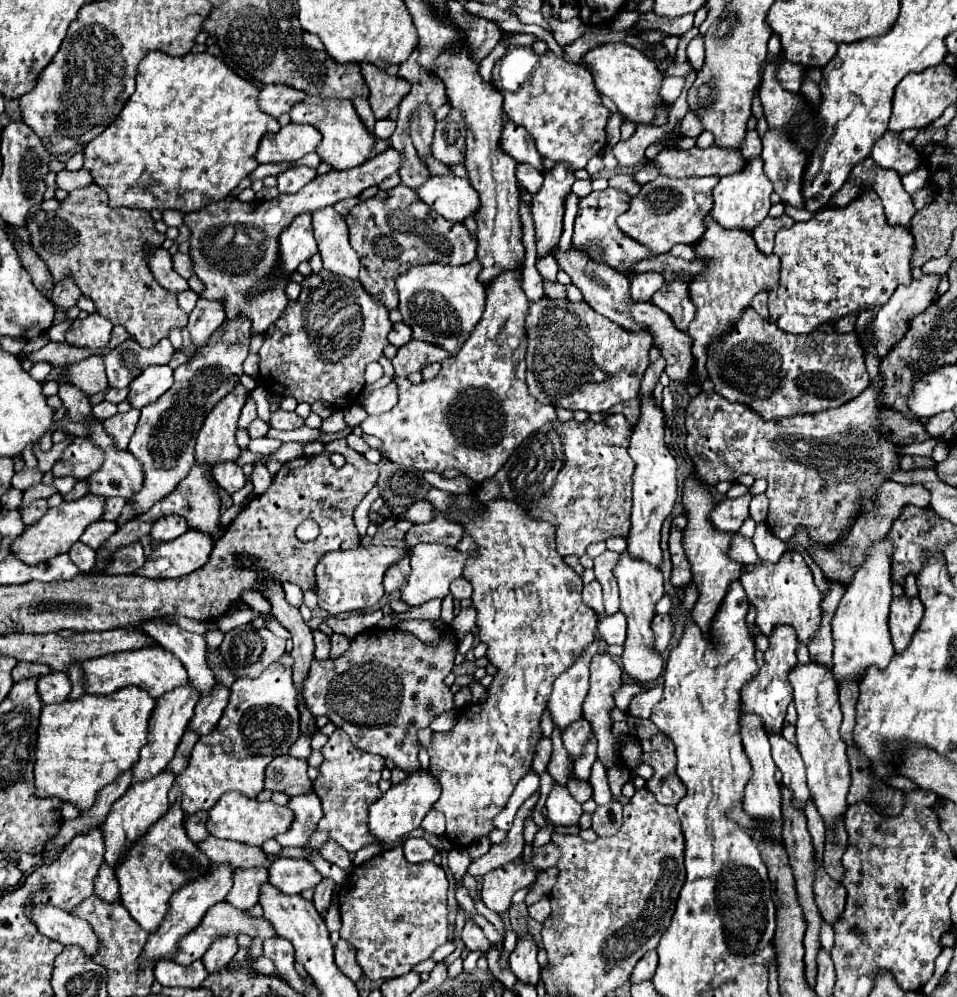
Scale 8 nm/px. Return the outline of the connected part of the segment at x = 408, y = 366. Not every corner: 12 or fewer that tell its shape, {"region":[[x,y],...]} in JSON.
{"region":[[412,339],[398,349],[392,365],[396,377],[408,377],[450,353]]}

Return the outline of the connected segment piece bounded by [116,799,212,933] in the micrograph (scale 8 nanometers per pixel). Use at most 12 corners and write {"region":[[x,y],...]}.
{"region":[[176,799],[116,869],[122,905],[148,933],[212,861]]}

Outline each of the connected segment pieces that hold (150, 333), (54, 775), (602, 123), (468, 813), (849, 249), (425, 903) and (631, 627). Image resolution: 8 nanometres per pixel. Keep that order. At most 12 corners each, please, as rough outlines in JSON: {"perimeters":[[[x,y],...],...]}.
{"perimeters":[[[96,183],[30,217],[54,281],[76,277],[150,349],[188,315],[152,277],[148,211]],[[140,687],[44,705],[36,795],[88,809],[156,707]],[[508,47],[492,71],[510,121],[574,171],[610,111],[584,65]],[[486,503],[478,637],[486,703],[434,733],[450,843],[494,829],[532,769],[552,685],[598,615],[554,525]],[[874,191],[776,233],[770,319],[806,335],[886,305],[914,239]],[[402,845],[352,869],[340,937],[368,979],[450,939],[448,877]],[[622,553],[614,573],[628,619],[624,671],[642,685],[664,671],[652,619],[662,573]]]}

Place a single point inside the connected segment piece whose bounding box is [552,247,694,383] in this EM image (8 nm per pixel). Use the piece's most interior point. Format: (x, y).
(605, 290)

